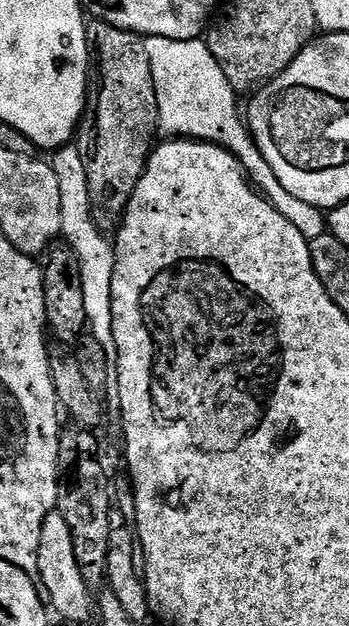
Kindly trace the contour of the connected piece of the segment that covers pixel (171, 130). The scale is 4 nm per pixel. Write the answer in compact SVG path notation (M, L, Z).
M150 35L144 39L146 57L150 57L150 65L154 73L154 89L158 97L158 113L160 114L161 132L168 137L198 139L206 143L217 143L224 147L235 159L240 160L248 182L310 241L322 237L326 233L326 215L314 205L306 205L306 201L294 197L282 189L282 181L270 169L270 161L262 157L252 132L248 130L242 107L236 104L237 88L222 73L222 65L210 53L207 42L203 38L190 41L174 41L166 37Z

